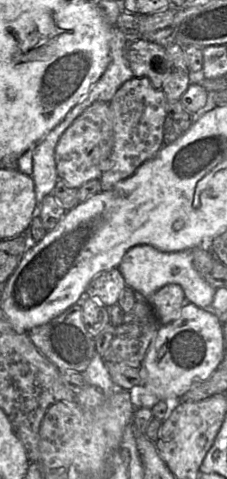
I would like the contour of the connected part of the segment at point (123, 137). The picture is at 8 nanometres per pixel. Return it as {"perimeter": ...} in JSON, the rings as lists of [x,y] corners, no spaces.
{"perimeter":[[[133,77],[117,90],[109,102],[113,114],[114,145],[110,160],[99,178],[102,191],[112,189],[133,175],[140,165],[156,156],[162,148],[167,102],[162,89],[154,88],[147,78]]]}

